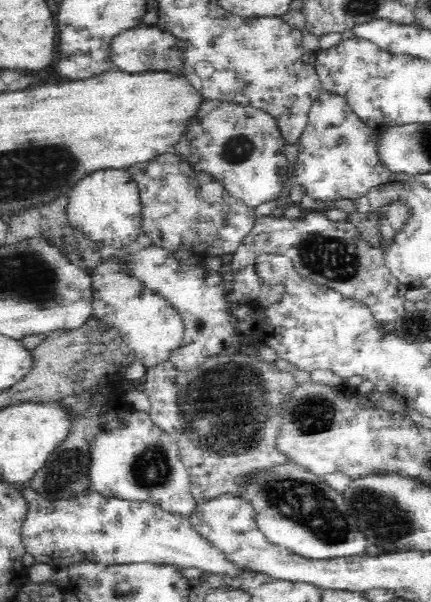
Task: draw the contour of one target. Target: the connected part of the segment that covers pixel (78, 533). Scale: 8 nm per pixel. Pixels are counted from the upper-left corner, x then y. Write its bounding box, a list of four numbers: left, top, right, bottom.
[21,488,245,578]

